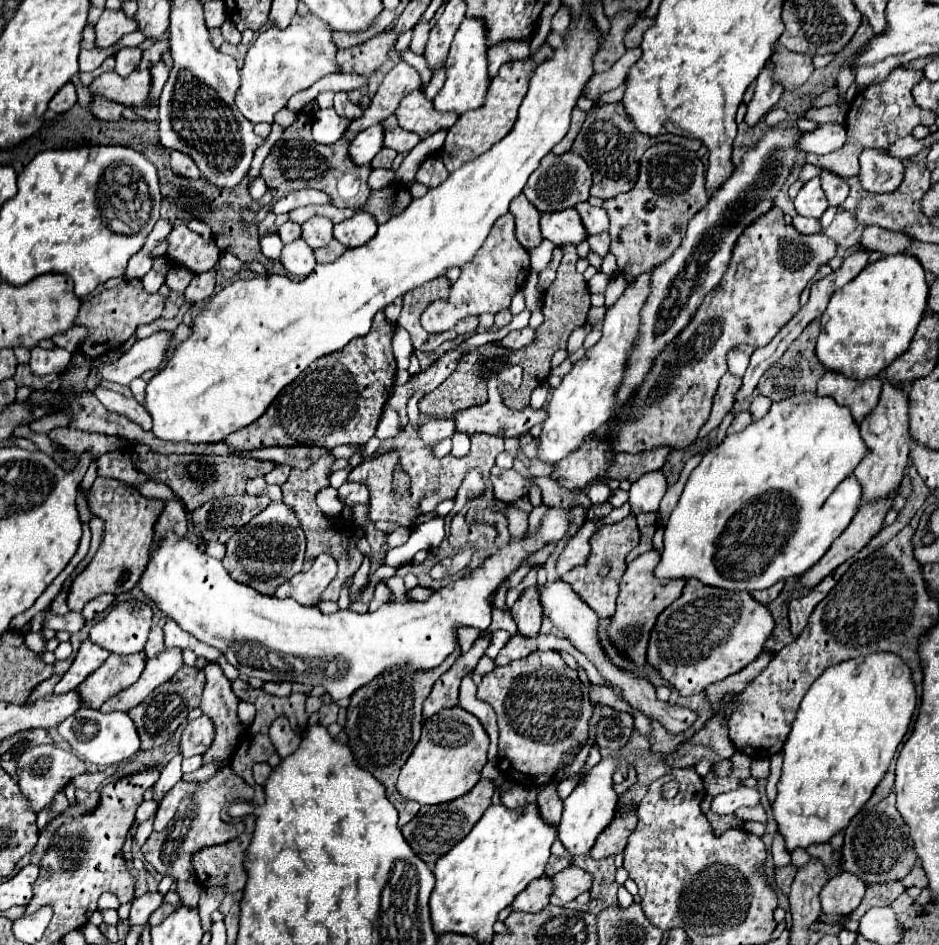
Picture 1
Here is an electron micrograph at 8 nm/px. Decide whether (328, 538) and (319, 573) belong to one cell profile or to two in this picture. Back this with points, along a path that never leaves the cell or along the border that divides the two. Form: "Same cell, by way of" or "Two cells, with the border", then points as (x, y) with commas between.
Two cells, with the border (303, 571), (308, 571), (314, 560), (323, 553), (329, 554), (337, 562), (336, 577), (328, 584), (327, 590), (322, 594), (321, 601)

